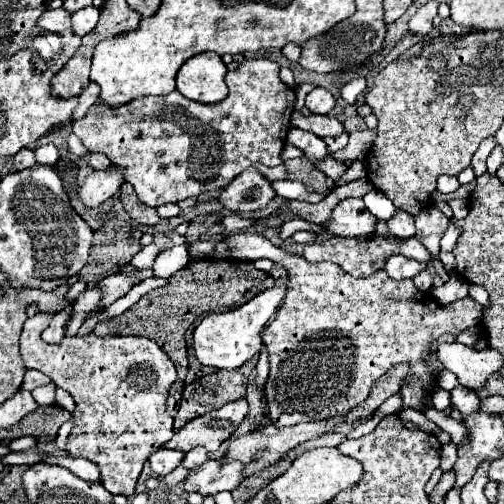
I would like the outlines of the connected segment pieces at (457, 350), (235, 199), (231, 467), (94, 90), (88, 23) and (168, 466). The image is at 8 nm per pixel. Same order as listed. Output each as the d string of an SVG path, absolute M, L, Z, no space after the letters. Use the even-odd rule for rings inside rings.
M441 343L437 349L437 359L445 369L457 375L459 383L467 389L477 391L503 365L503 357L499 351L485 349L475 351L463 343Z
M253 167L243 171L241 175L237 175L219 195L219 203L221 207L229 209L229 211L257 211L263 209L271 199L275 197L275 191L271 187L271 183Z
M209 459L207 463L203 463L195 473L191 473L185 481L183 481L183 489L185 491L197 491L201 495L215 495L219 491L233 491L243 483L243 463L239 461L229 461L223 463L221 459Z
M89 83L89 87L79 95L79 105L77 105L77 109L73 111L73 119L79 119L79 117L83 117L87 111L89 111L89 107L97 101L97 97L99 97L99 85L97 83Z
M93 5L83 7L83 9L79 9L79 11L75 11L75 13L71 15L73 31L75 31L75 35L79 35L79 37L87 35L87 33L97 25L97 21L99 21L99 9L93 7Z
M159 449L155 451L151 457L149 457L149 463L151 463L151 469L153 473L157 473L159 477L171 473L183 459L183 453L179 451L171 451L171 449Z

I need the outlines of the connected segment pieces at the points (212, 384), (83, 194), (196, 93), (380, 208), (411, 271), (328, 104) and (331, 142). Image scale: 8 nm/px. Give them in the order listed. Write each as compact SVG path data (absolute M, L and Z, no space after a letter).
M259 355L249 359L243 367L235 371L215 371L211 375L199 377L183 389L181 405L175 415L175 429L179 429L189 419L195 419L203 413L223 407L229 401L245 397L249 375L257 365Z
M111 165L107 169L101 171L93 171L85 183L79 189L79 199L87 205L87 207L97 207L103 201L107 201L109 197L113 197L119 187L125 183L125 175L123 175L123 167L121 165Z
M199 53L183 63L177 73L177 89L187 99L197 103L219 103L227 97L223 81L225 63L215 53Z
M373 189L373 191L369 191L365 197L363 197L363 201L365 201L365 205L367 205L367 209L377 217L377 219L383 219L383 221L387 221L387 219L391 219L391 215L395 215L399 209L395 209L393 207L393 203L381 193L381 191L377 191L377 189Z
M399 253L399 255L391 255L391 257L385 261L383 271L385 271L391 279L401 281L401 279L411 279L411 277L415 277L415 275L421 273L425 267L427 267L427 265L417 263L415 259L409 259L409 257L405 257L405 255Z
M315 87L311 93L307 93L305 97L305 107L311 109L311 113L317 113L317 115L327 115L333 111L335 107L335 97L323 89L323 87Z
M347 133L337 135L337 137L327 137L327 139L323 139L323 141L325 141L325 145L329 147L329 151L335 153L335 151L345 149L345 145L347 145Z

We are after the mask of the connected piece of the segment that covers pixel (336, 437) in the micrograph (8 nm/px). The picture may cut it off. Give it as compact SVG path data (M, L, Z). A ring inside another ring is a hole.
M333 431L333 433L325 433L325 435L321 435L321 437L313 437L313 439L301 443L301 445L297 445L295 449L291 449L291 451L287 453L287 459L293 461L299 453L305 453L305 451L317 449L317 447L339 447L345 439L347 439L347 435L335 433L335 431Z

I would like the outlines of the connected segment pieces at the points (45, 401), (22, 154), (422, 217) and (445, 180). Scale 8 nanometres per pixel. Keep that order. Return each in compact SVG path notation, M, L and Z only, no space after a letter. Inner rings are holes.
M51 381L51 383L43 385L43 387L37 387L33 391L33 397L35 397L35 401L39 405L53 405L55 403L55 391L57 391L57 385Z
M23 147L23 149L19 149L19 151L13 155L13 165L15 165L17 171L27 169L27 167L31 167L31 165L35 165L35 163L37 163L37 161L35 161L33 151L31 151L29 147Z
M429 205L415 215L415 223L417 223L415 239L419 239L433 257L438 257L439 241L447 231L449 217L443 211L439 211L437 207Z
M441 175L441 177L437 179L437 191L441 191L441 193L453 193L453 191L457 191L457 189L459 189L457 177Z

